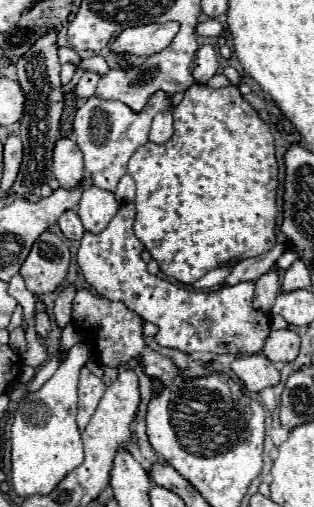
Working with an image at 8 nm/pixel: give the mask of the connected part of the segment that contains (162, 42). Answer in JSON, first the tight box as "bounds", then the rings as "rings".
{"bounds":[111,22,179,56],"rings":[[[179,22],[135,26],[135,28],[123,30],[121,36],[113,40],[111,46],[119,56],[123,54],[151,56],[165,50],[173,42],[177,32],[179,32]]]}

